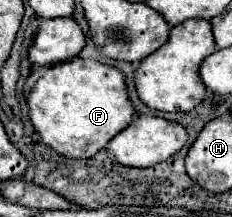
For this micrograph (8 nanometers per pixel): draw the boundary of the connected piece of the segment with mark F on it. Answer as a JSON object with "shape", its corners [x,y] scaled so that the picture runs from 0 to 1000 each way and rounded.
{"shape":[[[310,267],[267,295],[164,313],[112,369],[112,461],[129,553],[181,654],[293,728],[388,728],[440,691],[578,544],[552,452],[543,350],[414,276]]]}

